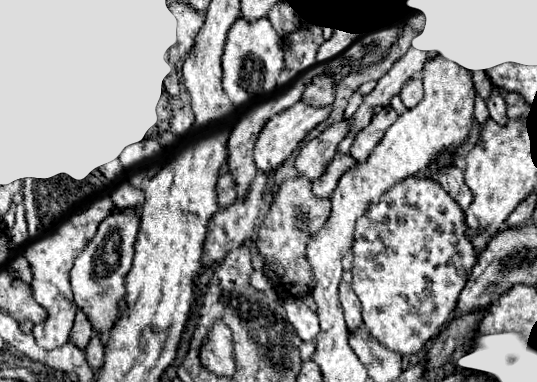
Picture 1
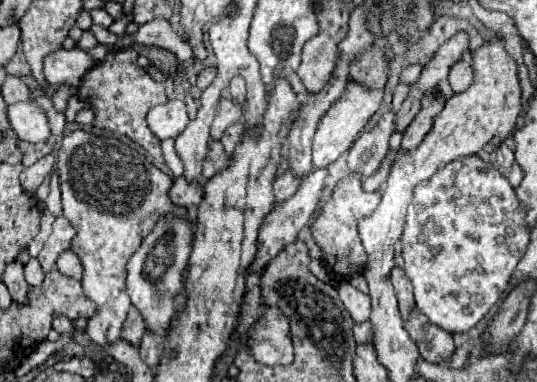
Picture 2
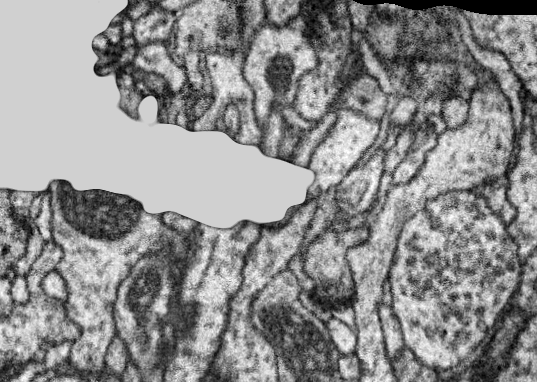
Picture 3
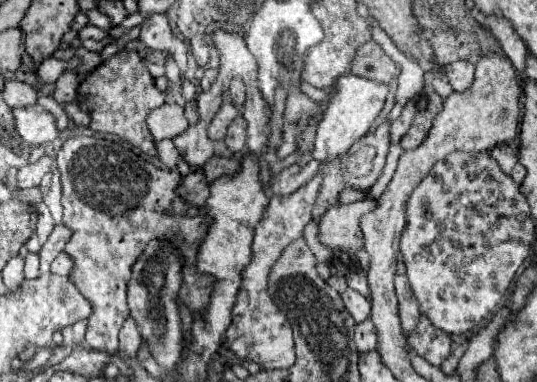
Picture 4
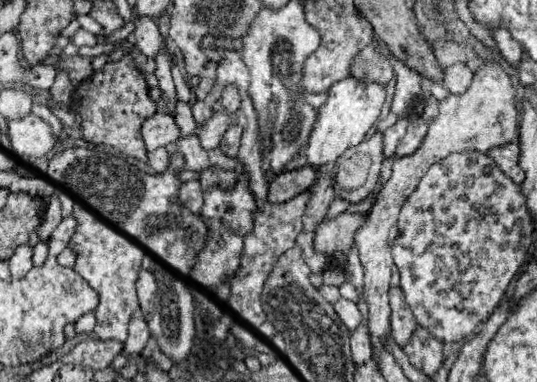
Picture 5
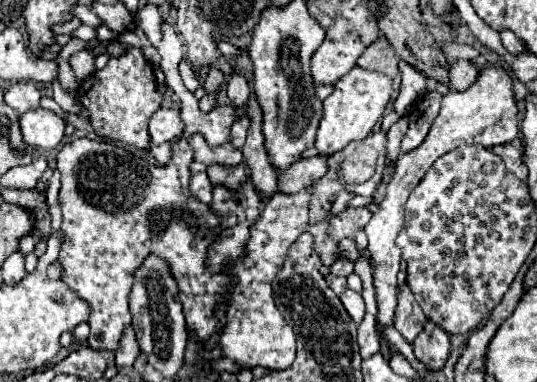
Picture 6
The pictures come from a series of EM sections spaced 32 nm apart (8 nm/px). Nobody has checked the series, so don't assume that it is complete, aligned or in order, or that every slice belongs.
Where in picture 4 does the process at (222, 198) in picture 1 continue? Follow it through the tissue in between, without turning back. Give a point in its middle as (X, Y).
(294, 177)

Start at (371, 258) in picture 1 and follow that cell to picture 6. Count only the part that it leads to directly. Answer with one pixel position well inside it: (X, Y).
(470, 226)

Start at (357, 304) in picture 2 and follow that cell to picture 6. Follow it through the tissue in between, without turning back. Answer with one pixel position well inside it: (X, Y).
(354, 303)

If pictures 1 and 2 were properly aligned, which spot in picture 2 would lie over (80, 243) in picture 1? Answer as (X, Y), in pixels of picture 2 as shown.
(134, 239)

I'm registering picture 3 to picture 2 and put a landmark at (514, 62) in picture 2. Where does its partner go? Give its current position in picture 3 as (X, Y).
(509, 100)

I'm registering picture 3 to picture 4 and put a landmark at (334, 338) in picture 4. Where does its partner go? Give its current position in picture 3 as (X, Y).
(319, 369)

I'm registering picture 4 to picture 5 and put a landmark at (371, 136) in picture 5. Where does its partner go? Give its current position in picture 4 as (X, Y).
(376, 130)

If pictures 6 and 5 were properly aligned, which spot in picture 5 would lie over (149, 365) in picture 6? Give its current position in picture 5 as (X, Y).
(158, 354)

